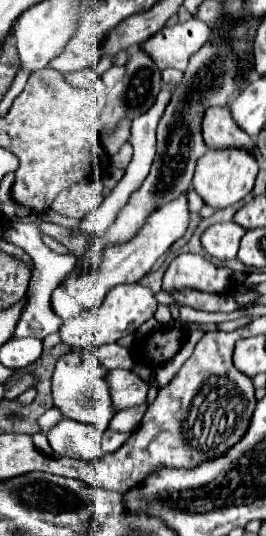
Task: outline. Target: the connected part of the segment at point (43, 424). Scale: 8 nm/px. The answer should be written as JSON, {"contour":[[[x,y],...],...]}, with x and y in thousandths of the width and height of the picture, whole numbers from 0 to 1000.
{"contour":[[[188,761],[158,772],[158,780],[143,780],[143,791],[158,799],[158,806],[180,806],[195,795],[211,795],[226,784],[241,780],[241,772],[218,761]]]}

